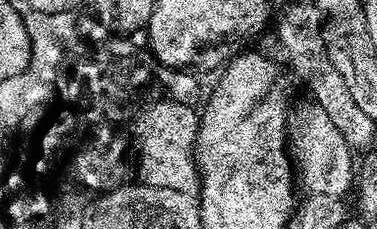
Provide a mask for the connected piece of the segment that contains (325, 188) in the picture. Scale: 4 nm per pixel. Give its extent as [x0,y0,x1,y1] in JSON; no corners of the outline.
[288,101,354,199]

